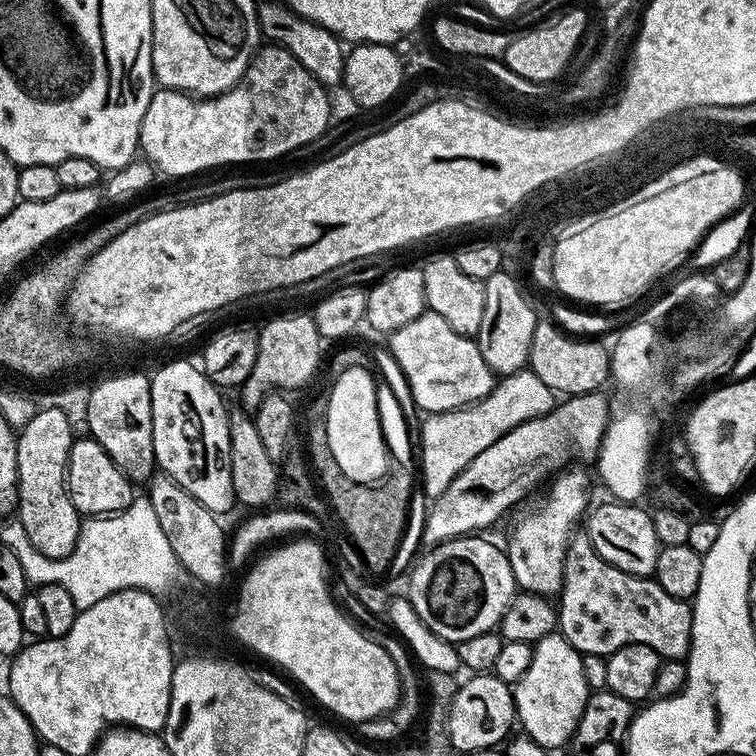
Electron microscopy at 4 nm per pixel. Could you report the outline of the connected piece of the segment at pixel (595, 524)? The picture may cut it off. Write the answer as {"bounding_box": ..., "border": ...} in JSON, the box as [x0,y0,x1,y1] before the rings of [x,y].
{"bounding_box":[586,502,661,577],"border":[[[611,502],[600,504],[591,509],[586,516],[586,535],[594,546],[594,550],[610,566],[618,566],[618,570],[626,570],[626,574],[651,577],[656,570],[661,545],[658,534],[654,534],[652,512],[639,508],[636,502]]]}

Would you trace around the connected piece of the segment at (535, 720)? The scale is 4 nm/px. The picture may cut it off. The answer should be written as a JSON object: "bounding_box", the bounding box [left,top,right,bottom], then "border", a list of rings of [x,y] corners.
{"bounding_box":[514,634,590,750],"border":[[[553,634],[542,638],[532,649],[530,666],[526,670],[526,674],[522,674],[522,678],[517,680],[514,685],[514,695],[516,718],[519,727],[524,727],[521,728],[523,735],[529,736],[535,744],[541,744],[543,748],[549,750],[560,748],[563,744],[567,745],[576,734],[576,728],[584,716],[590,695],[584,673],[584,656],[568,645],[568,641],[564,639],[563,635]]]}

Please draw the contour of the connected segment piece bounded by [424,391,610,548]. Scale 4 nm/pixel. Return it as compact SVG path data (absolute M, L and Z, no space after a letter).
M598 391L561 399L552 411L514 426L508 433L498 438L492 446L486 447L486 450L478 454L457 474L444 494L431 501L432 509L429 510L428 517L424 520L425 545L428 548L437 548L442 542L453 540L459 536L483 533L485 531L483 528L498 523L503 518L504 512L510 511L509 513L511 513L530 494L527 492L532 491L540 483L543 485L549 478L557 475L569 462L595 461L610 419L608 400L604 395L603 391Z

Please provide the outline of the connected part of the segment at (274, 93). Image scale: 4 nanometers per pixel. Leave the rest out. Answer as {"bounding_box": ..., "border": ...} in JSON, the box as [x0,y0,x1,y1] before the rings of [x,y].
{"bounding_box":[139,46,332,176],"border":[[[264,46],[257,51],[256,55],[248,64],[242,79],[228,92],[223,92],[221,96],[209,96],[207,98],[197,98],[189,96],[186,92],[175,92],[172,88],[160,88],[153,91],[150,98],[150,106],[146,106],[146,118],[142,118],[140,127],[140,146],[139,151],[143,159],[147,160],[157,173],[168,176],[192,176],[195,172],[204,172],[207,168],[220,168],[223,164],[248,164],[251,160],[272,160],[275,156],[284,156],[287,152],[292,152],[295,148],[300,148],[303,144],[308,144],[311,140],[316,140],[328,128],[328,115],[331,114],[332,108],[328,105],[329,89],[318,83],[314,74],[294,58],[285,48],[275,46]]]}

